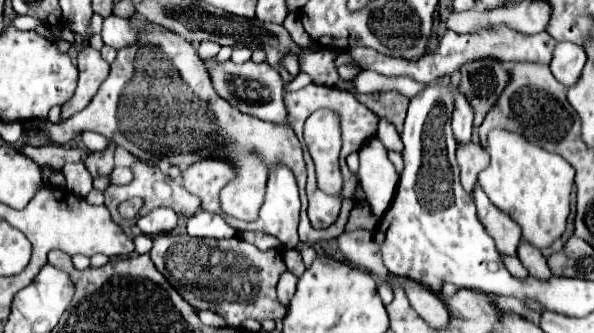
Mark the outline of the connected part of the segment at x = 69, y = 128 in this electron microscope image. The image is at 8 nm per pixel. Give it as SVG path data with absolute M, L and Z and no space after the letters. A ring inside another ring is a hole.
M152 24L152 28L148 28L148 32L140 36L136 46L118 50L110 76L82 112L74 114L64 124L46 122L40 126L40 130L58 144L70 142L76 134L86 130L98 132L102 136L108 136L110 140L114 140L114 144L126 148L140 160L160 162L162 158L166 158L180 170L204 158L228 160L228 164L236 168L236 178L220 190L220 206L226 214L246 222L256 220L258 210L264 202L268 168L272 164L284 164L294 172L300 188L302 212L298 235L300 242L306 244L338 238L344 232L348 214L355 205L353 200L344 198L338 220L326 230L314 230L306 216L308 202L304 192L304 160L294 130L284 124L268 124L232 108L214 92L210 76L204 70L192 42L156 24ZM144 46L160 46L162 52L140 52Z

